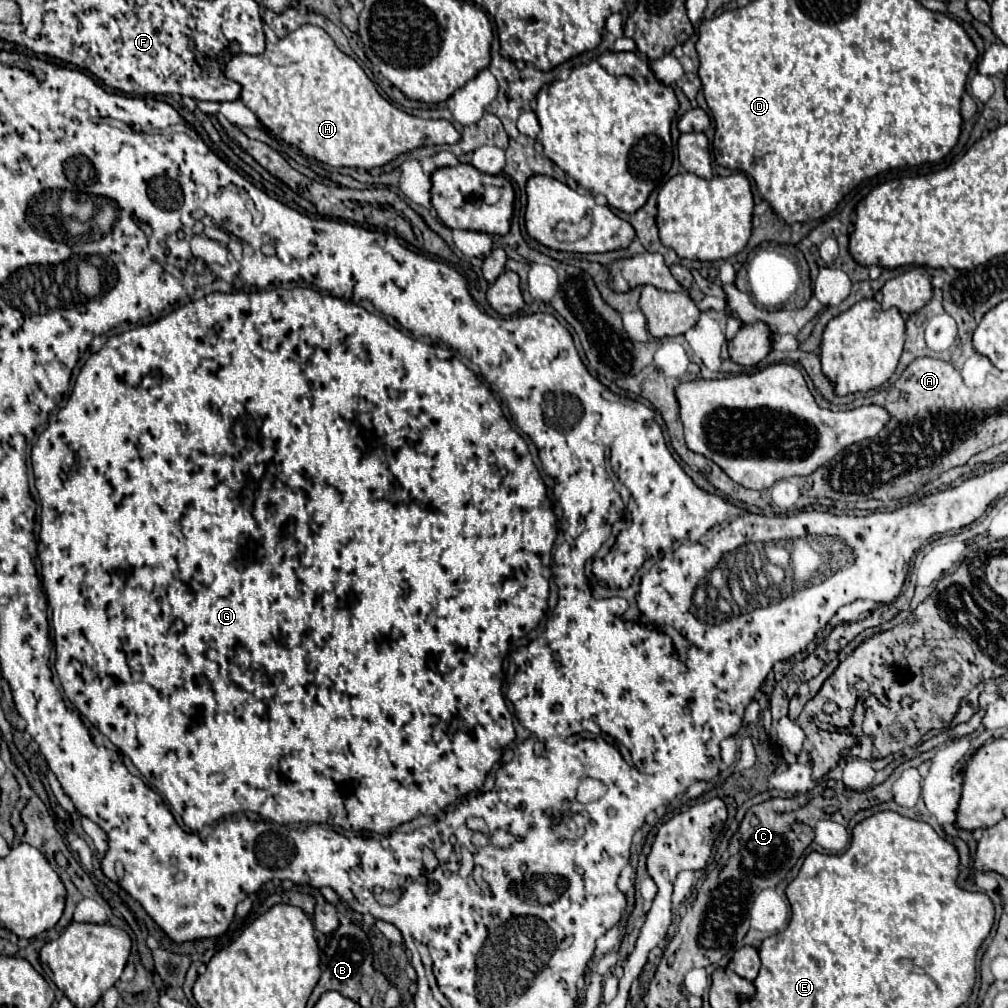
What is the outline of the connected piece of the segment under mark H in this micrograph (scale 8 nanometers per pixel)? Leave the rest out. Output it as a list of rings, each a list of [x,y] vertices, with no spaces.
[[[315,25],[299,27],[297,31],[279,39],[277,45],[267,43],[261,55],[233,55],[225,65],[225,77],[241,85],[241,103],[259,117],[265,129],[269,129],[277,139],[299,147],[307,157],[313,157],[331,167],[373,169],[421,145],[443,145],[459,141],[459,133],[449,121],[425,121],[407,115],[385,101],[377,93],[373,81],[357,65],[357,61],[341,53],[335,43],[331,43],[331,37]]]

